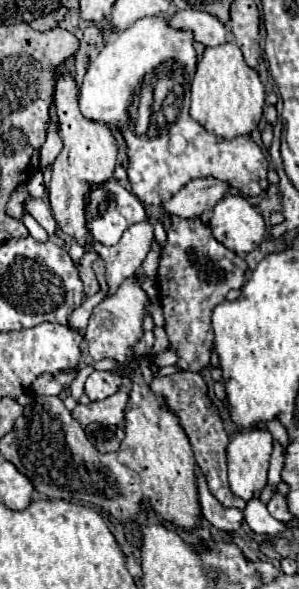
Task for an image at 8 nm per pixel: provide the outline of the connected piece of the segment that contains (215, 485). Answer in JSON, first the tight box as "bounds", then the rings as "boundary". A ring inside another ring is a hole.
{"bounds":[152,371,246,511],"boundary":[[[178,371],[178,373],[168,375],[168,377],[156,377],[152,381],[152,389],[156,393],[160,393],[166,399],[166,405],[178,415],[178,419],[182,423],[182,429],[186,431],[186,435],[190,439],[190,445],[192,445],[194,457],[198,461],[198,467],[206,475],[206,481],[208,481],[208,487],[210,487],[212,495],[222,505],[236,507],[236,509],[244,511],[246,503],[240,497],[236,497],[228,487],[228,475],[226,475],[228,453],[226,453],[226,447],[228,447],[230,439],[224,431],[224,425],[222,425],[222,419],[218,417],[216,407],[210,403],[208,395],[206,395],[208,389],[206,389],[206,383],[204,383],[202,375],[200,373],[190,373],[190,371]]]}

